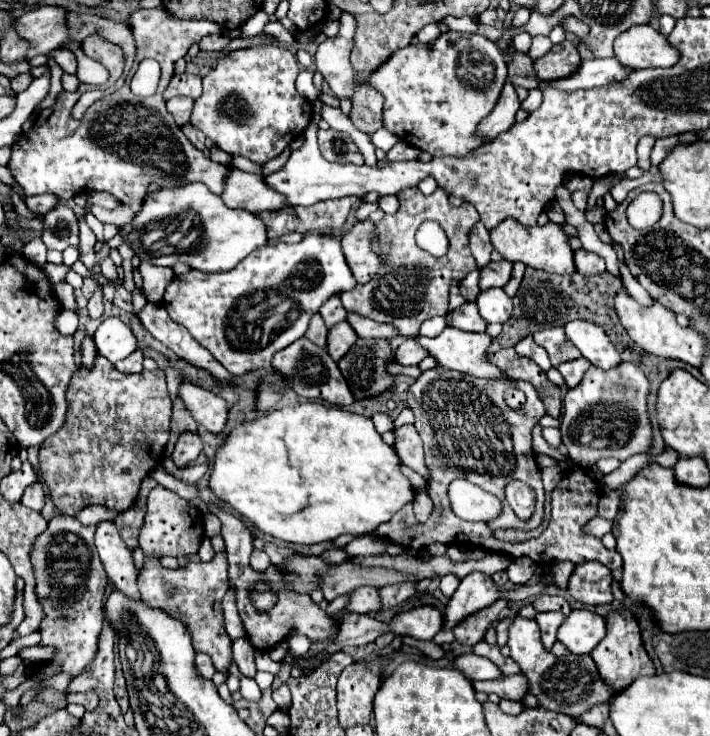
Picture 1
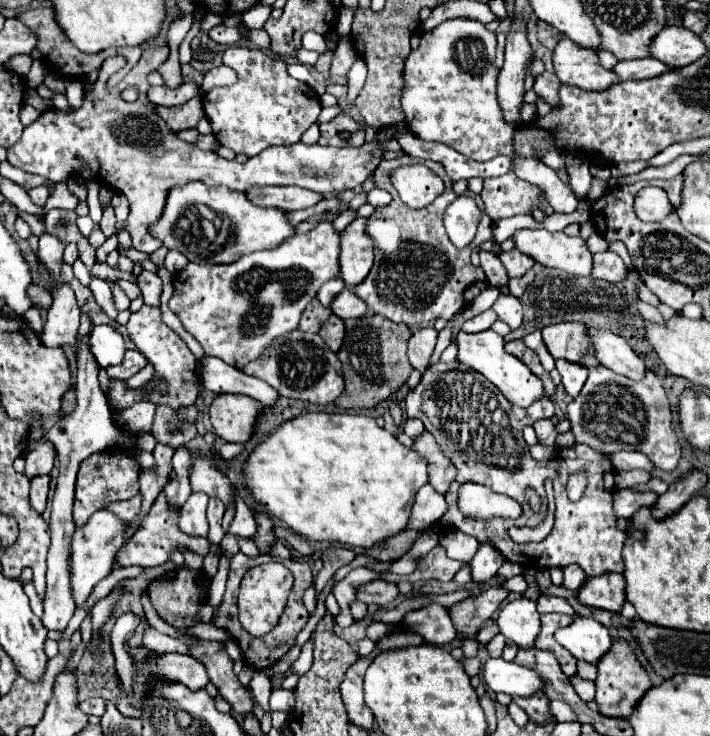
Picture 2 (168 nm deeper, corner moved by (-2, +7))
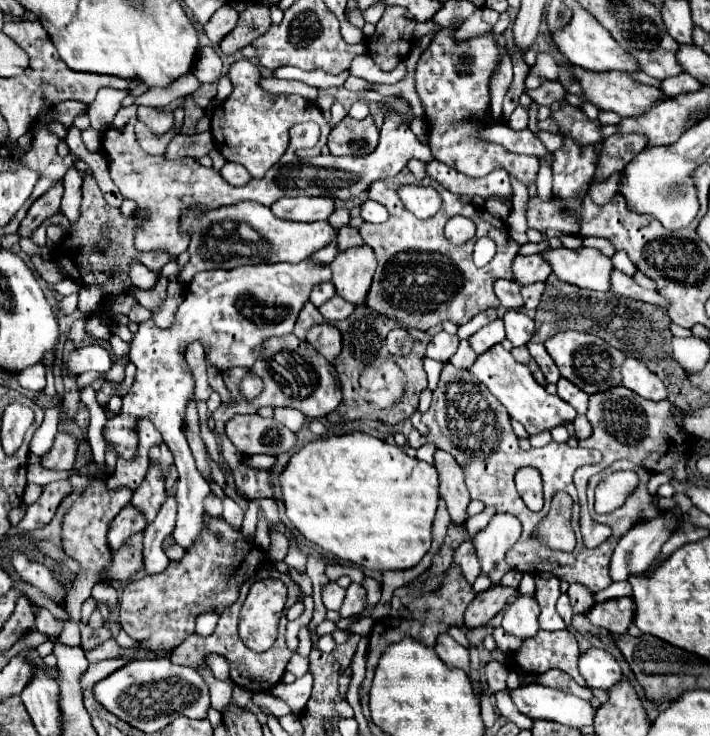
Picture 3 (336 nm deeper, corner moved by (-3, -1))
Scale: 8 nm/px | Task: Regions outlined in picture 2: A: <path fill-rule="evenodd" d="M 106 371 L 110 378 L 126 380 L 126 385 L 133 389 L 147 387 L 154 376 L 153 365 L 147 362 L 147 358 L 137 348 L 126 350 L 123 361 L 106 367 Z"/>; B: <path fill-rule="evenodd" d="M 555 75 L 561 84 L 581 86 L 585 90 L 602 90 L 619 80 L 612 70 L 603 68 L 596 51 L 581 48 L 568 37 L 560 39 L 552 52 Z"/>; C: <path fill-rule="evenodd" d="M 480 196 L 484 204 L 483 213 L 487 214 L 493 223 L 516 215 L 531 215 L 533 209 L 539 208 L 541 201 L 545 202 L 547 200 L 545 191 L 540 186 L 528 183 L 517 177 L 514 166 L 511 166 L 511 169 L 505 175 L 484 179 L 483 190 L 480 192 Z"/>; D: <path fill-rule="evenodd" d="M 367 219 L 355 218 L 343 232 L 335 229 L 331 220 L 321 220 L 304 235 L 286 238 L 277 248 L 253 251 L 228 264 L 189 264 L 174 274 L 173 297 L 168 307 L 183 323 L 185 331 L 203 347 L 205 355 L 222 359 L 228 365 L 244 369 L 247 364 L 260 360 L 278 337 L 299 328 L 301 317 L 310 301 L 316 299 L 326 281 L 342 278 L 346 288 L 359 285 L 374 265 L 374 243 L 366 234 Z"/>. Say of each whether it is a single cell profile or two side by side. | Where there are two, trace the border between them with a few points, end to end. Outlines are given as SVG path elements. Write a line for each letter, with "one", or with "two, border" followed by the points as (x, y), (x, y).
A: two, border (147, 362), (137, 372), (126, 380)
B: one
C: one
D: two, border (341, 232), (338, 256), (341, 277)

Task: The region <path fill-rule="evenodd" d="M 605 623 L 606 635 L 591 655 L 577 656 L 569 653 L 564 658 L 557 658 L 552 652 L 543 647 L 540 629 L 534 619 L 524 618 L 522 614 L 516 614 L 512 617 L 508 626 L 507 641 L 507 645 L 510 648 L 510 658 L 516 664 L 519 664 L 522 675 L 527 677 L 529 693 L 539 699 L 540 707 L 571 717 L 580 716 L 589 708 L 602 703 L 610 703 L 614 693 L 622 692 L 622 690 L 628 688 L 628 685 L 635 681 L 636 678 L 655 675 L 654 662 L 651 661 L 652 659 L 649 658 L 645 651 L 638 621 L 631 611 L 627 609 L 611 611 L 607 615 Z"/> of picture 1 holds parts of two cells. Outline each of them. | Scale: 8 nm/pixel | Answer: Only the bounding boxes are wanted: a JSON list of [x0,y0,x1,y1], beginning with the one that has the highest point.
[[591,609,655,693],[507,614,614,717]]

